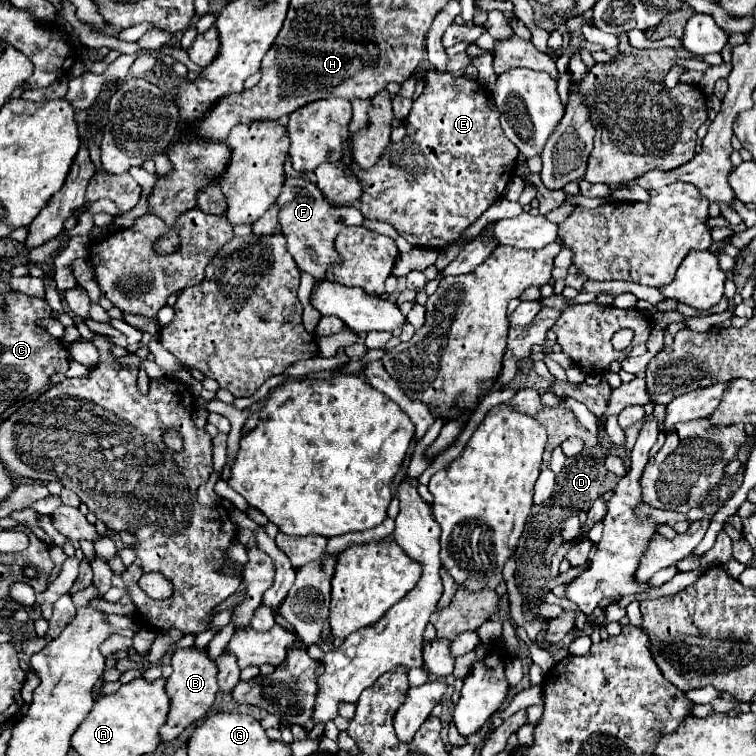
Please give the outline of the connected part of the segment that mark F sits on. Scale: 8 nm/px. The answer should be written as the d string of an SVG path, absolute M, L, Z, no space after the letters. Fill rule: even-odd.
M286 178L284 186L282 186L282 194L276 200L280 204L280 226L282 226L282 234L288 240L288 252L292 254L294 262L298 264L298 268L302 272L308 272L314 280L326 280L326 272L328 268L332 268L332 264L336 264L336 260L340 260L340 256L336 256L336 248L334 248L334 238L336 234L342 230L342 226L348 224L362 224L362 214L356 212L356 208L352 206L344 206L344 212L334 208L332 204L328 204L322 196L322 192L308 180L304 178ZM308 248L312 248L316 252L316 256L308 256Z

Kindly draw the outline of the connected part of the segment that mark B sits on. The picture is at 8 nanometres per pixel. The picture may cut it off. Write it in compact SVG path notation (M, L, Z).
M194 646L188 650L176 650L172 656L172 676L166 680L166 692L170 698L170 712L168 712L168 720L166 724L160 728L160 740L162 744L172 742L174 738L178 738L188 726L192 726L194 722L202 720L210 706L214 704L216 692L218 692L218 684L216 684L216 662L212 662L206 654L206 650L196 650Z

